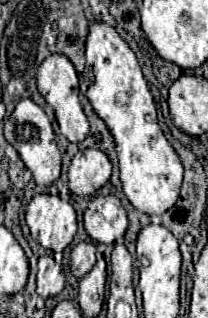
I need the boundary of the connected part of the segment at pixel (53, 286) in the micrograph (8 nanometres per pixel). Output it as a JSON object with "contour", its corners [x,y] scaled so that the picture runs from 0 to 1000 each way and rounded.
{"contour":[[[212,802],[183,814],[183,884],[173,890],[183,890],[183,921],[202,934],[260,934],[308,909],[298,840],[240,802]]]}

